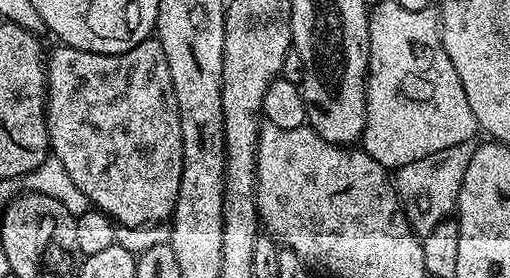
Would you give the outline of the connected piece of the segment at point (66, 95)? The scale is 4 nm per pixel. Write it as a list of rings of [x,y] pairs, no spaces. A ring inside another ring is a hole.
[[[152,36],[141,44],[129,48],[120,54],[94,54],[78,50],[72,46],[56,45],[56,50],[46,55],[47,64],[47,131],[51,141],[51,154],[61,160],[69,180],[81,188],[88,203],[94,209],[107,214],[120,227],[153,226],[163,224],[175,213],[177,194],[181,188],[181,170],[183,168],[183,145],[181,144],[181,116],[177,108],[177,96],[173,88],[173,76],[169,76],[169,60],[161,48],[158,37]]]

